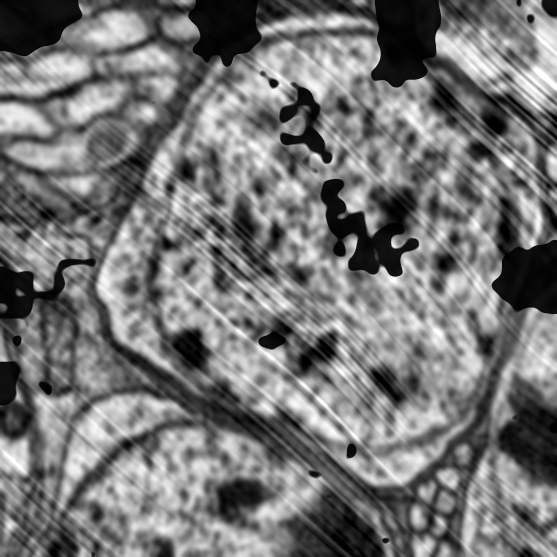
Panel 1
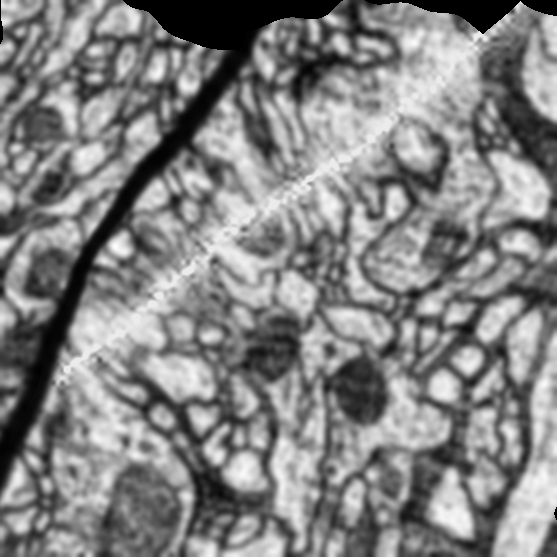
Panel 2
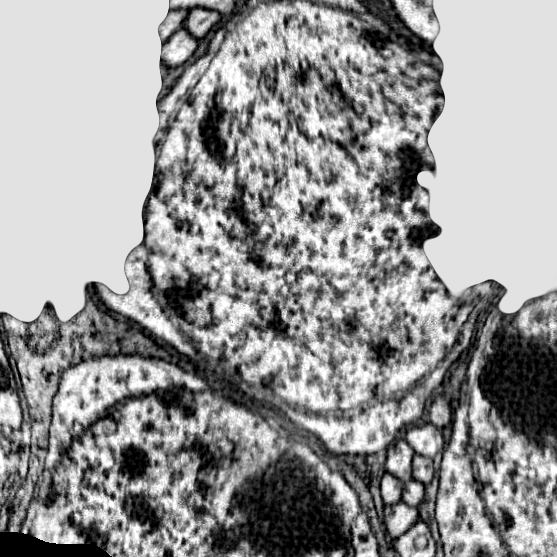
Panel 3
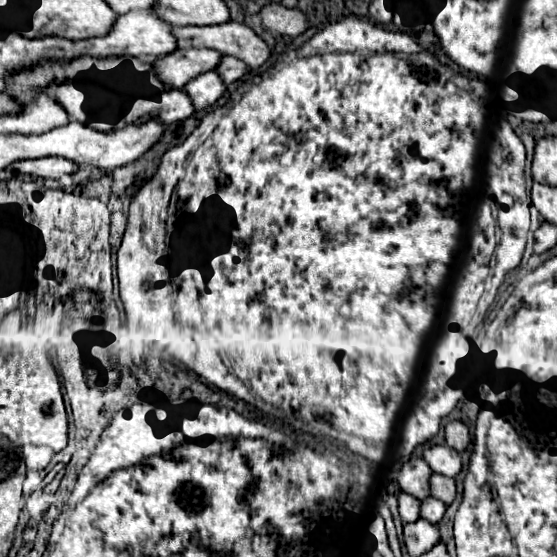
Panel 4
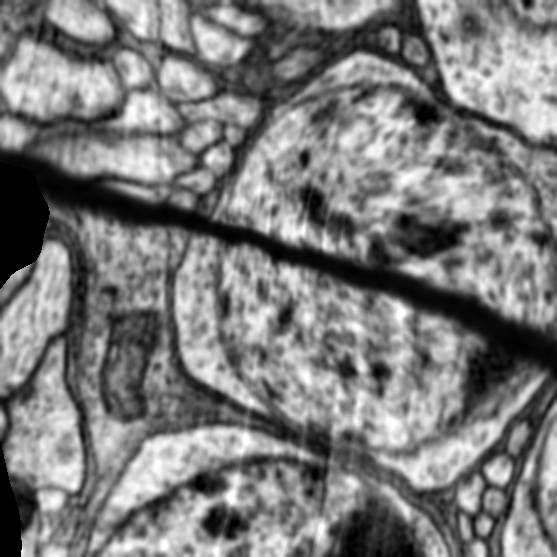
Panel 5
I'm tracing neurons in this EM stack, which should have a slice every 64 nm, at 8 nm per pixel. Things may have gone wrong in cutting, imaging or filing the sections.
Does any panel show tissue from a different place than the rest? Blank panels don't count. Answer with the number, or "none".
2

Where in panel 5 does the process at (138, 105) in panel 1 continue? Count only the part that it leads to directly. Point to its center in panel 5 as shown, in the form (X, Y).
(220, 160)

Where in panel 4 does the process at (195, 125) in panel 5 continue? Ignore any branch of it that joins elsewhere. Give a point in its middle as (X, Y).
(178, 70)

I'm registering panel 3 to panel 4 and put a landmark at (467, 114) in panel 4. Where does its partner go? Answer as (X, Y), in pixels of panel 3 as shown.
(422, 84)

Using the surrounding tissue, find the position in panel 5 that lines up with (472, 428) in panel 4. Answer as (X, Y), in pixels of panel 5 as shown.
(537, 426)

